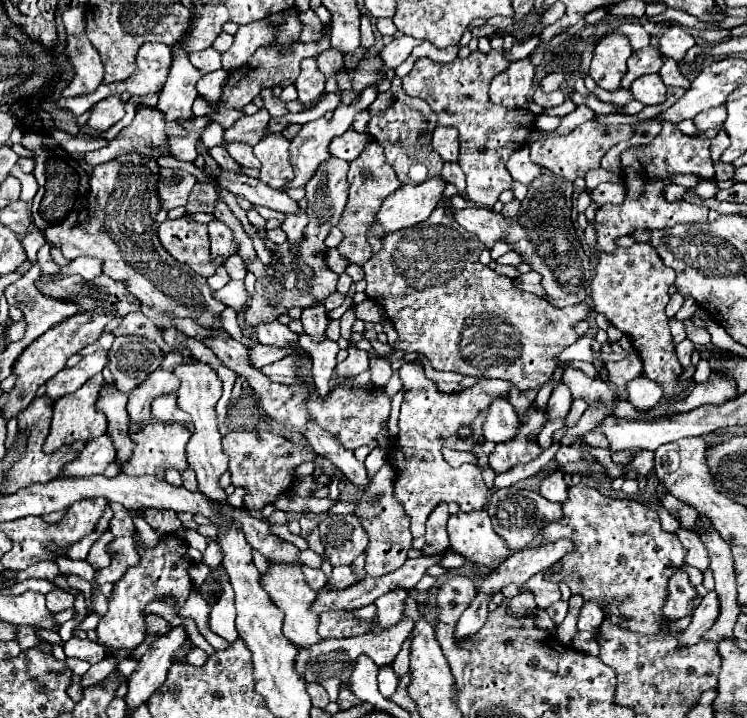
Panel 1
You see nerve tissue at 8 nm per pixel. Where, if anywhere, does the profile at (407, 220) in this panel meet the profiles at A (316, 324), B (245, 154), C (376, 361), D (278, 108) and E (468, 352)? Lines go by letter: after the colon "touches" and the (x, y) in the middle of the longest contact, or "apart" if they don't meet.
A: apart
B: apart
C: apart
D: apart
E: touches (415, 224)

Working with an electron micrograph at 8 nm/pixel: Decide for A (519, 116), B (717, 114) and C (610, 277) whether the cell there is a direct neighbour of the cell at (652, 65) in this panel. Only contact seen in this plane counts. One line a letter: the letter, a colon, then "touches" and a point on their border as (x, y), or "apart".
A: apart
B: apart
C: apart

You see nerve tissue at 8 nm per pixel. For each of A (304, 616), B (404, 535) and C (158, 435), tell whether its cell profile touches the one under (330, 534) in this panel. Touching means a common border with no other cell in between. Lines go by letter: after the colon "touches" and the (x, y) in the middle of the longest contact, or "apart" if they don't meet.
A: apart
B: touches (363, 529)
C: apart

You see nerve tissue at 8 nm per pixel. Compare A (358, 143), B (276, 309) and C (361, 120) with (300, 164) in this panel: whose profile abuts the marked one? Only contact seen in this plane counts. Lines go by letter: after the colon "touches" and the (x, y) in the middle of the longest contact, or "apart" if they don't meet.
A: touches (333, 138)
B: touches (316, 171)
C: touches (355, 115)

